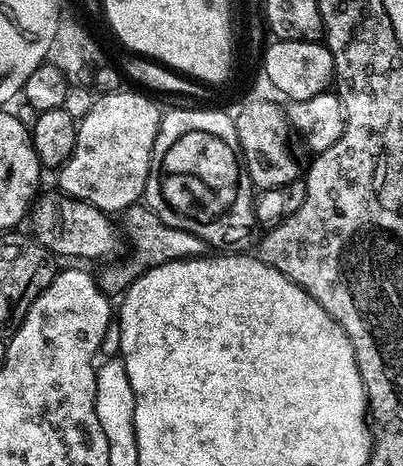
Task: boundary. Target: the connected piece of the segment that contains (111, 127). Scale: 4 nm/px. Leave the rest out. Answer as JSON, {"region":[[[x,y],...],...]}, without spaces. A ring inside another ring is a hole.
{"region":[[[115,88],[111,94],[95,97],[92,108],[88,108],[88,116],[77,119],[76,148],[72,148],[72,156],[57,171],[58,186],[62,189],[59,191],[65,197],[79,198],[81,202],[107,212],[129,211],[145,195],[154,141],[162,123],[163,111],[158,110],[148,95],[126,89]]]}

